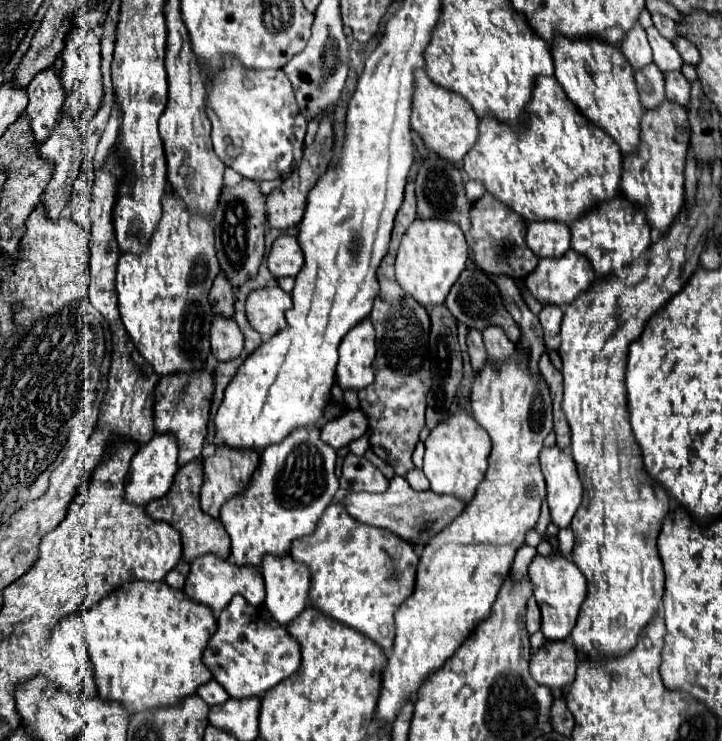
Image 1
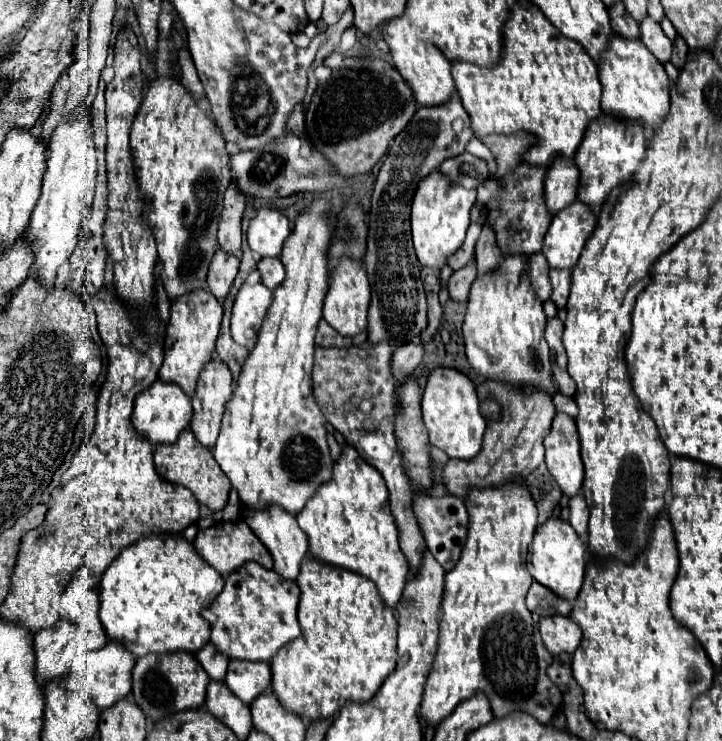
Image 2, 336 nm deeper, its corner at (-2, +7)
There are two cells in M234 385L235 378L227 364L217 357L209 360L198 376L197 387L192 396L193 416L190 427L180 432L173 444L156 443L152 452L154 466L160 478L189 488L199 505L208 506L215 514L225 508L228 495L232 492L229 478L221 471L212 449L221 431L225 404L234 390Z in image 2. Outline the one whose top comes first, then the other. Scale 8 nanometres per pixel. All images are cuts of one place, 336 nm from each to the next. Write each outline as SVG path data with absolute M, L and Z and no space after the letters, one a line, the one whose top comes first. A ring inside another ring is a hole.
M217 357L209 360L198 376L192 396L193 416L189 429L208 448L214 448L219 436L225 404L234 385L235 378L227 364Z
M189 428L180 432L177 441L173 444L156 443L152 458L159 477L167 482L182 484L189 488L199 501L199 505L208 506L215 514L227 505L228 495L232 492L229 478L217 464L212 448L201 444Z

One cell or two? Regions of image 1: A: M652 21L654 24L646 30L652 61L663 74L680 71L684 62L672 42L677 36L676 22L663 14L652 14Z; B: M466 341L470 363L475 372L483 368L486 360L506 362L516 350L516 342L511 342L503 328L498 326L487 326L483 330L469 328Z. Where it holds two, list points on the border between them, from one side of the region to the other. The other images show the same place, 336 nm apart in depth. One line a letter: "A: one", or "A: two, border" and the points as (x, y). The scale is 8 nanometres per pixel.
A: two, border (654, 24), (654, 27), (671, 41)
B: two, border (482, 330), (481, 338), (488, 359)

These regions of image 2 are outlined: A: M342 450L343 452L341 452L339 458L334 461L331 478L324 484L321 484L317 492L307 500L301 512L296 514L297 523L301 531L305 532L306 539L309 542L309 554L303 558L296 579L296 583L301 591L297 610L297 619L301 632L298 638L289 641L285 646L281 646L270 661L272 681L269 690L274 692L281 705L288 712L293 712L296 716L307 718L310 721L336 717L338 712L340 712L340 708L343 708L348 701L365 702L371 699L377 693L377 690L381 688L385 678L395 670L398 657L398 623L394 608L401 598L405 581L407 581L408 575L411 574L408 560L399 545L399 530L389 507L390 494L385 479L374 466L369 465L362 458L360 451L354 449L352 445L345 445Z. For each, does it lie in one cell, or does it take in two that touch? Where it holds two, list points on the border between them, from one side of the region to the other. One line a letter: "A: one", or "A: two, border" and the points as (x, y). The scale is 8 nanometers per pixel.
A: two, border (309, 555), (368, 577), (376, 586), (381, 599), (393, 609)

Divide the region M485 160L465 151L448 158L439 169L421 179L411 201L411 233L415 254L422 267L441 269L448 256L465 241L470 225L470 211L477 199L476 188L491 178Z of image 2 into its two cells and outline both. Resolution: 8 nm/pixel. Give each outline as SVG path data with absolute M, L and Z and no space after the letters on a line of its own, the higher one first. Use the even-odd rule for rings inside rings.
M467 151L445 160L439 170L454 184L472 191L476 191L476 188L491 178L487 162Z
M439 169L432 170L428 176L421 179L420 184L417 184L417 189L413 193L413 201L411 201L410 223L415 254L422 267L441 269L446 266L448 256L457 251L465 241L467 229L471 223L470 211L476 199L476 191L454 184Z

